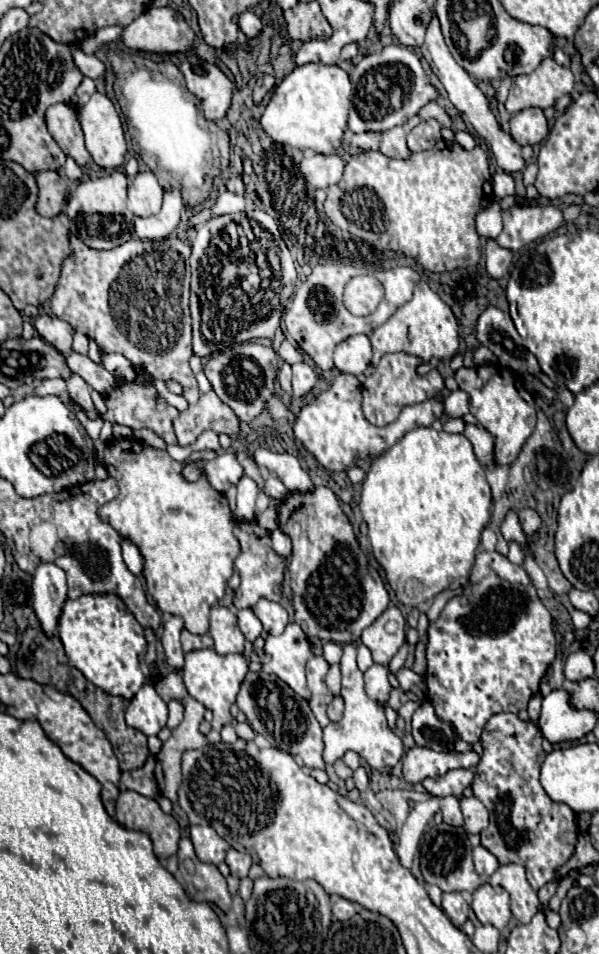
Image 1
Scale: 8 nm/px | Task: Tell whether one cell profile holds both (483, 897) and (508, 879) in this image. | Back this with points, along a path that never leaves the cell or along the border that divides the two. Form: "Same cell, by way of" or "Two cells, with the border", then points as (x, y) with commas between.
Two cells, with the border (488, 882), (493, 887), (501, 888), (508, 892), (511, 900), (511, 911), (513, 914), (513, 918)

